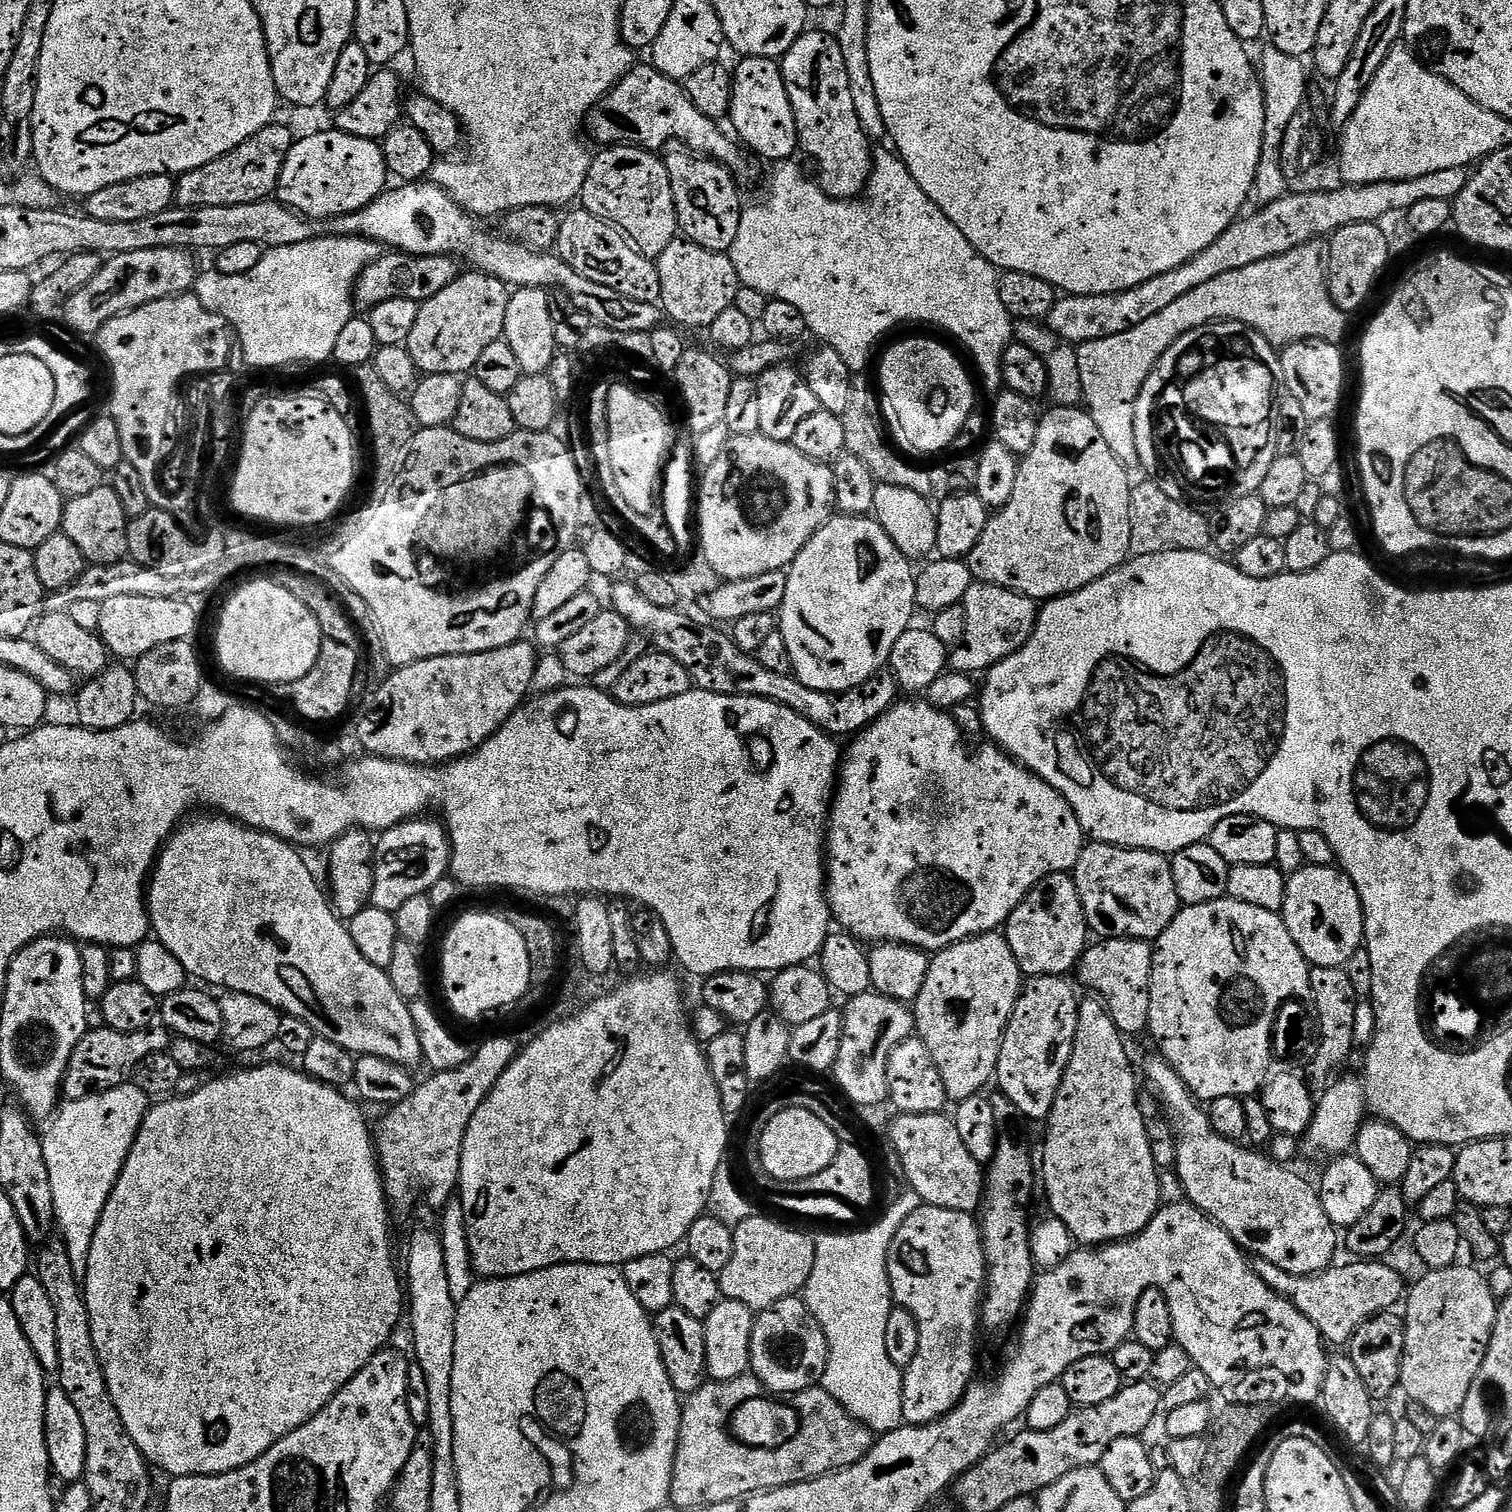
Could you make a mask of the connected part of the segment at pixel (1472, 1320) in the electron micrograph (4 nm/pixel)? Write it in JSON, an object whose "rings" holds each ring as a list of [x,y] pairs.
{"rings":[[[1453,1266],[1451,1268],[1446,1269],[1438,1269],[1436,1271],[1425,1271],[1425,1276],[1421,1278],[1420,1281],[1417,1282],[1416,1285],[1411,1285],[1410,1291],[1407,1293],[1406,1296],[1406,1305],[1408,1304],[1408,1314],[1403,1317],[1404,1324],[1405,1324],[1405,1350],[1404,1350],[1404,1357],[1401,1360],[1401,1376],[1400,1376],[1400,1385],[1399,1387],[1402,1389],[1402,1392],[1405,1392],[1406,1395],[1409,1396],[1410,1399],[1413,1400],[1414,1403],[1417,1404],[1420,1408],[1425,1408],[1426,1411],[1429,1412],[1430,1415],[1434,1416],[1433,1418],[1443,1418],[1443,1417],[1455,1417],[1457,1413],[1460,1411],[1460,1407],[1462,1406],[1462,1402],[1466,1402],[1466,1394],[1470,1394],[1470,1390],[1472,1389],[1473,1384],[1477,1383],[1476,1375],[1478,1374],[1478,1370],[1482,1366],[1482,1362],[1486,1358],[1486,1350],[1490,1346],[1490,1338],[1492,1337],[1492,1331],[1494,1330],[1494,1322],[1496,1321],[1496,1310],[1498,1307],[1498,1296],[1495,1296],[1492,1293],[1492,1288],[1488,1285],[1488,1280],[1486,1277],[1483,1276],[1482,1273],[1476,1272],[1477,1269],[1475,1267],[1470,1268],[1459,1268],[1457,1266]]]}

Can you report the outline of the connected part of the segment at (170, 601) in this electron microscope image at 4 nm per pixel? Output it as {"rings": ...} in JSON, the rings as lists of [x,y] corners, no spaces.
{"rings":[[[119,595],[99,605],[100,625],[98,631],[113,657],[121,656],[121,661],[132,662],[141,656],[150,654],[166,642],[192,640],[196,632],[195,603],[174,598],[144,598],[133,595]]]}

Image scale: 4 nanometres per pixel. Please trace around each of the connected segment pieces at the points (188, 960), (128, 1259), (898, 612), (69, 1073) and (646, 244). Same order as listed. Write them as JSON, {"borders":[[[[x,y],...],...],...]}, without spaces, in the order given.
{"borders":[[[[204,814],[201,820],[187,824],[185,823],[179,830],[173,832],[168,843],[161,848],[154,865],[154,871],[150,876],[150,883],[146,888],[151,931],[154,933],[155,939],[164,944],[166,950],[170,950],[170,954],[174,954],[174,958],[178,958],[178,962],[182,962],[185,973],[189,977],[197,976],[198,979],[213,984],[213,986],[208,985],[213,989],[222,988],[221,990],[228,992],[253,995],[254,998],[276,1008],[284,1016],[301,1019],[312,1028],[317,1037],[328,1039],[356,1056],[377,1056],[384,1058],[386,1062],[394,1062],[409,1070],[421,1067],[424,1058],[422,1042],[418,1038],[418,1030],[414,1026],[411,1007],[400,997],[398,990],[394,990],[394,986],[390,986],[387,971],[378,966],[370,966],[370,962],[366,962],[366,958],[362,958],[358,946],[354,946],[354,938],[350,938],[347,923],[337,915],[325,889],[323,887],[320,889],[315,874],[308,869],[307,862],[299,856],[301,853],[286,840],[280,840],[268,832],[260,831],[259,828],[248,828],[238,820],[225,818],[219,814]]],[[[260,1064],[257,1068],[244,1068],[241,1072],[232,1072],[229,1076],[220,1076],[217,1080],[204,1082],[198,1091],[188,1095],[180,1094],[175,1098],[164,1098],[149,1107],[146,1118],[136,1135],[134,1146],[126,1158],[126,1166],[122,1166],[122,1174],[102,1210],[102,1218],[98,1222],[98,1230],[94,1230],[94,1238],[90,1246],[90,1262],[86,1270],[86,1278],[82,1282],[82,1291],[86,1310],[90,1314],[90,1334],[94,1338],[94,1350],[100,1359],[100,1365],[106,1378],[106,1386],[118,1414],[122,1418],[122,1426],[126,1426],[126,1434],[138,1446],[149,1465],[169,1472],[169,1477],[177,1476],[217,1476],[223,1472],[233,1472],[236,1468],[254,1462],[270,1446],[277,1444],[282,1437],[298,1430],[310,1418],[314,1418],[327,1404],[356,1377],[358,1370],[370,1362],[385,1347],[384,1344],[392,1336],[392,1331],[406,1316],[406,1284],[402,1279],[402,1272],[396,1269],[396,1256],[392,1253],[392,1228],[388,1225],[390,1205],[384,1194],[384,1177],[380,1175],[380,1165],[376,1158],[374,1136],[370,1131],[370,1124],[364,1121],[360,1113],[361,1105],[355,1099],[347,1100],[339,1087],[326,1085],[308,1076],[303,1070],[295,1072],[284,1064]]],[[[841,514],[833,515],[831,520],[826,521],[819,530],[812,535],[810,542],[796,555],[796,561],[787,569],[788,581],[786,582],[785,600],[778,609],[778,631],[782,638],[786,638],[786,650],[790,650],[790,662],[792,663],[791,675],[802,682],[802,686],[810,686],[810,690],[819,692],[845,692],[870,678],[881,668],[885,667],[891,661],[894,642],[902,638],[902,634],[913,627],[914,620],[912,615],[918,612],[915,602],[915,582],[917,573],[914,571],[913,561],[908,560],[890,542],[890,534],[882,530],[882,526],[875,518],[869,518],[867,515],[846,516]]],[[[107,1026],[93,1027],[78,1042],[64,1075],[63,1095],[70,1100],[86,1098],[95,1092],[105,1092],[129,1083],[136,1075],[136,1067],[150,1054],[168,1052],[170,1033],[163,1026],[153,1026],[144,1032],[119,1032]]],[[[608,146],[600,153],[597,151],[592,157],[579,199],[584,200],[583,211],[619,228],[650,261],[655,261],[662,250],[677,239],[678,225],[670,174],[655,151],[627,146]]]]}

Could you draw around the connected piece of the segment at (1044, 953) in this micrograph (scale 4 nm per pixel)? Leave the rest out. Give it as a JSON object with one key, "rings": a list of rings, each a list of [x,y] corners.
{"rings":[[[1069,873],[1050,874],[1026,894],[1024,901],[1010,914],[1006,925],[1008,945],[1025,977],[1062,976],[1079,965],[1085,948],[1089,947],[1090,929],[1082,910],[1075,879]]]}

